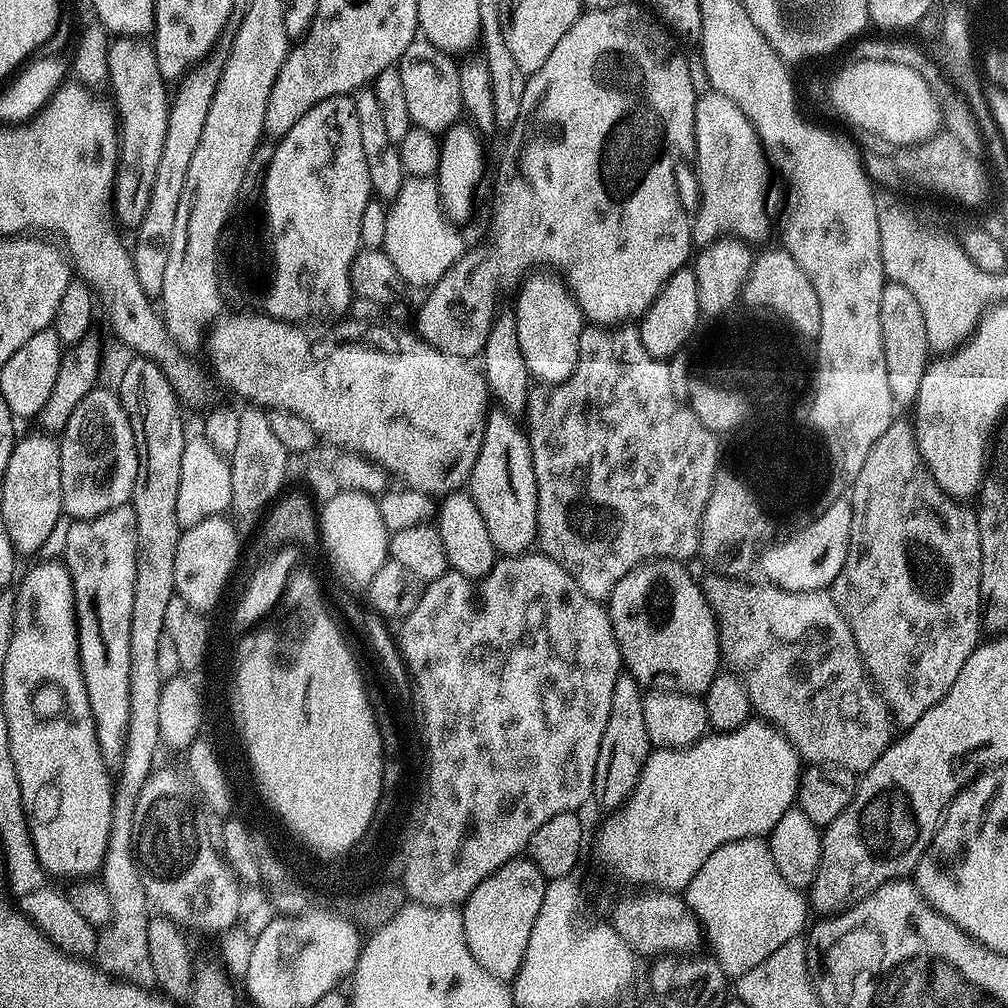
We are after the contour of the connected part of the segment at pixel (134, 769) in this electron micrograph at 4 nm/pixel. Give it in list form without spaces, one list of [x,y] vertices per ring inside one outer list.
[[[133,355],[132,361],[124,368],[124,373],[120,376],[120,388],[118,387],[118,395],[121,400],[122,406],[129,416],[130,427],[133,431],[134,442],[137,446],[138,456],[138,470],[137,480],[134,482],[134,488],[131,496],[131,506],[134,514],[138,518],[138,550],[136,551],[136,577],[134,578],[134,615],[130,618],[130,722],[128,723],[128,733],[124,739],[124,758],[119,765],[118,779],[115,781],[112,789],[112,817],[110,818],[110,842],[106,846],[106,854],[104,855],[104,865],[100,867],[98,873],[99,883],[103,884],[106,894],[110,894],[110,906],[112,907],[112,921],[99,929],[96,938],[96,951],[94,953],[95,963],[98,965],[101,972],[106,973],[107,976],[113,977],[117,980],[125,980],[127,984],[136,984],[140,988],[152,988],[156,983],[154,978],[154,965],[150,962],[150,946],[146,942],[146,926],[150,919],[150,901],[146,890],[142,886],[142,878],[140,877],[140,868],[136,864],[136,850],[132,847],[132,835],[134,834],[134,810],[138,806],[138,794],[140,793],[141,786],[146,782],[146,778],[154,771],[154,763],[152,764],[152,755],[156,752],[156,747],[160,748],[162,741],[160,738],[160,731],[158,730],[158,701],[162,698],[162,686],[164,680],[158,674],[158,638],[162,638],[164,633],[164,623],[166,622],[166,605],[170,602],[170,598],[176,595],[176,587],[174,586],[174,554],[178,554],[178,542],[180,541],[181,526],[178,522],[178,478],[180,477],[180,468],[182,466],[182,450],[184,449],[184,441],[186,439],[186,431],[184,432],[184,420],[180,417],[182,405],[177,400],[174,390],[170,386],[170,382],[166,378],[166,374],[162,374],[162,370],[154,363],[153,360],[148,360],[144,356]]]

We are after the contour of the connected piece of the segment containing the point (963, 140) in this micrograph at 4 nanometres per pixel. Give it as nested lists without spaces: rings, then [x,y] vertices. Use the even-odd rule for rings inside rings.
[[[867,36],[857,39],[850,48],[852,51],[851,59],[858,61],[874,61],[874,62],[895,62],[902,66],[909,66],[916,73],[922,75],[924,81],[931,86],[931,90],[940,102],[942,131],[939,133],[943,139],[954,140],[960,147],[964,148],[964,152],[968,152],[974,160],[980,165],[983,164],[986,156],[986,143],[980,131],[978,120],[975,117],[975,111],[969,106],[969,99],[965,96],[958,95],[957,91],[943,74],[943,69],[939,63],[924,54],[920,49],[906,43],[896,42],[894,38],[884,38],[888,40],[880,40],[878,38],[866,38]]]

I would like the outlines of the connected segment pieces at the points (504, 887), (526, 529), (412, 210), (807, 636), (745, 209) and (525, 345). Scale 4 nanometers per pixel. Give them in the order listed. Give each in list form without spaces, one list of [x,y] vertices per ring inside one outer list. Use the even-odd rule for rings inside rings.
[[[517,858],[506,862],[486,882],[478,882],[462,905],[464,933],[470,946],[470,954],[494,978],[511,982],[516,979],[526,954],[526,942],[530,942],[530,930],[534,930],[534,918],[542,910],[548,880],[527,858]]]
[[[499,410],[489,411],[486,430],[482,438],[482,450],[478,450],[478,458],[474,462],[472,475],[468,477],[467,491],[471,492],[482,519],[486,522],[486,531],[490,533],[490,542],[494,542],[497,553],[501,557],[523,556],[528,548],[537,543],[536,523],[538,522],[538,490],[534,478],[534,462],[532,451],[528,445],[525,429],[518,425],[517,417],[509,416]]]
[[[409,176],[398,190],[396,197],[387,205],[386,238],[383,252],[394,262],[394,270],[409,289],[427,290],[463,258],[466,251],[464,236],[455,223],[449,222],[440,207],[440,187],[435,176],[418,178]]]
[[[708,574],[705,577],[705,580],[702,580],[702,587],[704,596],[708,599],[708,605],[716,613],[720,629],[720,654],[723,663],[727,667],[729,664],[732,667],[729,669],[743,682],[748,701],[752,704],[752,712],[764,723],[771,724],[773,728],[778,729],[790,742],[790,746],[794,746],[794,750],[800,755],[801,761],[807,762],[809,765],[845,768],[853,774],[863,774],[866,770],[870,770],[870,766],[874,766],[874,762],[878,762],[878,758],[882,758],[882,754],[894,739],[894,731],[892,732],[894,721],[880,693],[876,691],[867,670],[864,669],[864,663],[860,657],[858,646],[852,637],[850,626],[846,622],[846,618],[842,618],[842,610],[838,610],[831,591],[787,592],[775,586],[759,588],[756,584],[740,584],[744,582],[737,582],[735,579],[715,574]]]
[[[702,92],[696,97],[694,110],[694,130],[696,131],[696,180],[700,183],[700,205],[691,217],[693,245],[703,246],[720,240],[724,236],[735,236],[747,244],[759,246],[768,235],[773,235],[774,220],[768,217],[768,208],[764,199],[768,196],[768,172],[770,165],[760,144],[758,134],[752,123],[738,110],[738,106],[721,92]]]
[[[548,270],[533,271],[519,285],[516,294],[514,311],[518,322],[518,342],[522,345],[522,358],[526,358],[528,374],[544,386],[560,384],[566,378],[570,378],[570,374],[574,374],[574,366],[578,362],[578,342],[582,330],[586,326],[584,314],[580,310],[580,303],[569,292],[563,279]]]

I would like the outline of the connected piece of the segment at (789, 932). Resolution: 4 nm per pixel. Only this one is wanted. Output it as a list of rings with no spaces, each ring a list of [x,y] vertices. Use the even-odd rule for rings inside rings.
[[[755,836],[714,850],[702,862],[702,870],[690,878],[682,895],[700,920],[707,947],[712,947],[711,955],[719,962],[724,975],[732,980],[754,970],[783,943],[801,935],[809,923],[810,904],[805,893],[792,888],[778,874],[767,839]]]

